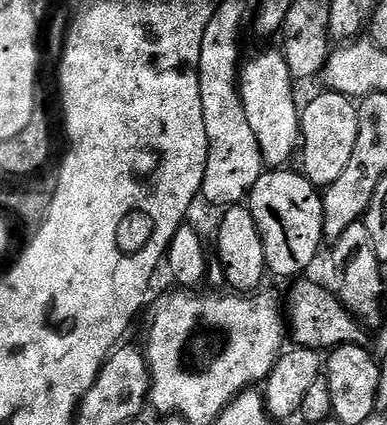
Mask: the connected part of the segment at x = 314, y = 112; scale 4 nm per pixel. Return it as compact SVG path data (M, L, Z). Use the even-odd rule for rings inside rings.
M323 90L320 96L313 97L308 104L304 103L301 108L302 175L323 190L337 182L353 154L353 146L357 146L358 125L359 109L356 101L350 96Z

